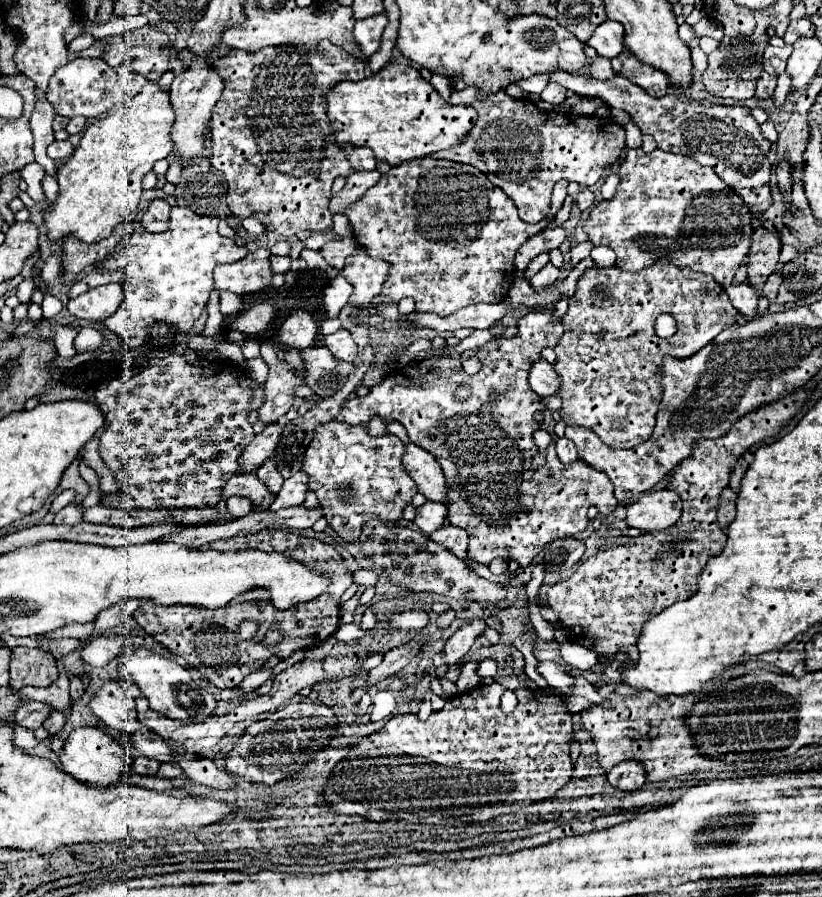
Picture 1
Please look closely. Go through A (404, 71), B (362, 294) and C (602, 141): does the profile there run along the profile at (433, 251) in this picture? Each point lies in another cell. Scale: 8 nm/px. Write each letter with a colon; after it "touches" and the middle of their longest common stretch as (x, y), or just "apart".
A: touches (409, 160)
B: touches (383, 261)
C: touches (493, 183)

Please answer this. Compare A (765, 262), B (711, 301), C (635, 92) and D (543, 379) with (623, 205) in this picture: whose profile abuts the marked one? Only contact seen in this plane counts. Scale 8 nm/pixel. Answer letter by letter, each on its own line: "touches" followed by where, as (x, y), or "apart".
A: touches (751, 240)
B: touches (674, 266)
C: touches (715, 173)
D: apart

